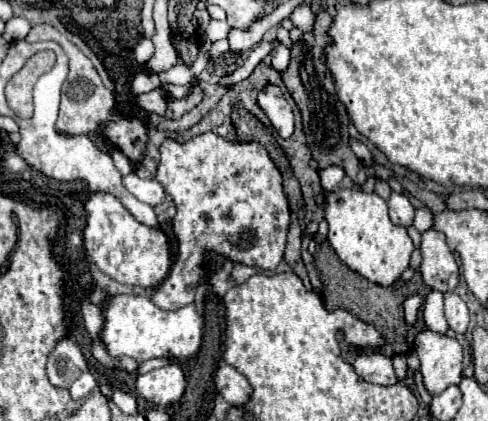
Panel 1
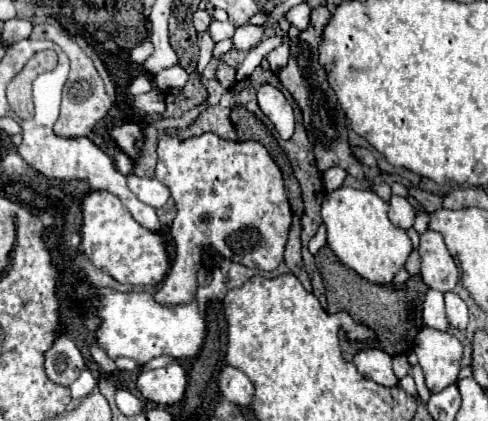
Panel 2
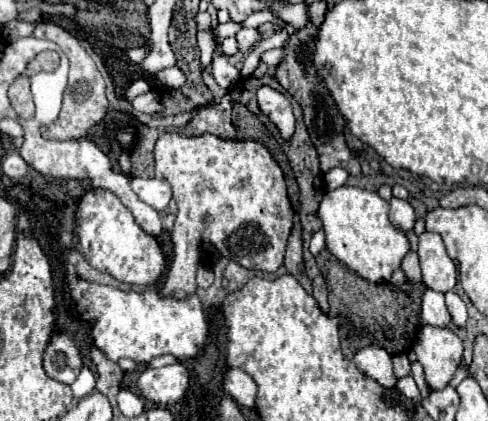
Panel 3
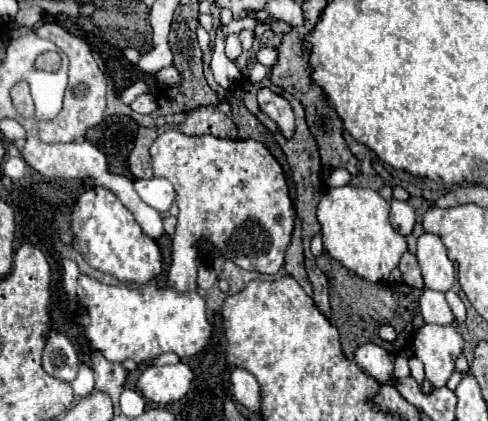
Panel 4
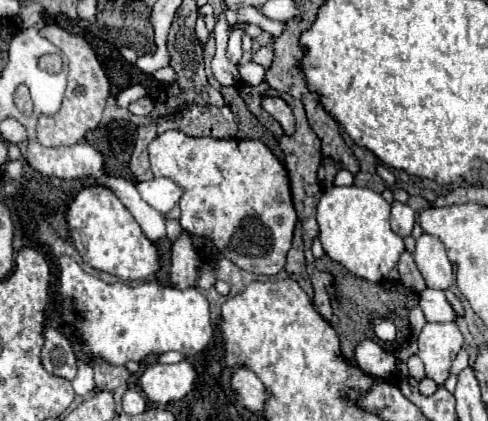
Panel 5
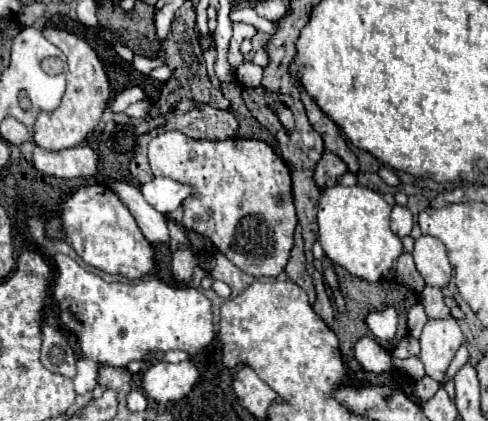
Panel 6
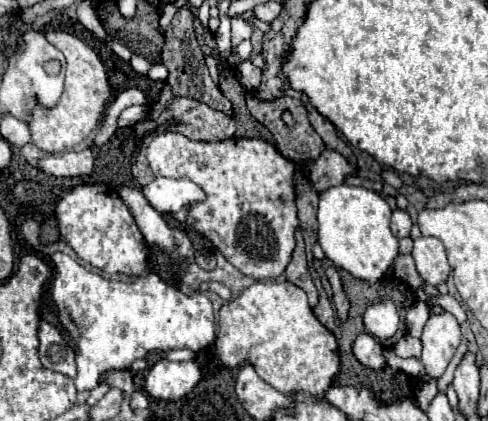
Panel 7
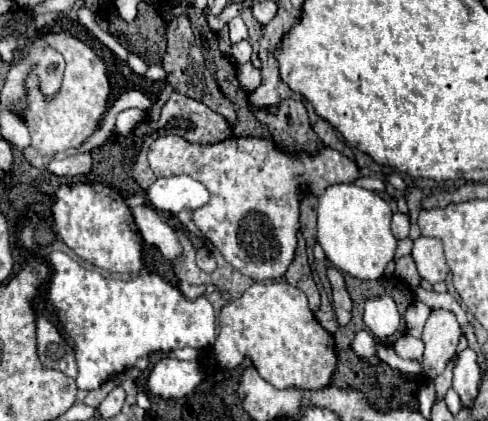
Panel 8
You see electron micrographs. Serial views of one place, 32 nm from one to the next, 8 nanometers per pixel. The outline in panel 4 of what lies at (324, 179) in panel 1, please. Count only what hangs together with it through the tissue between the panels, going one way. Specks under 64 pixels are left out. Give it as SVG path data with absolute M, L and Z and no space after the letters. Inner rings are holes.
M334 168L328 178L326 178L326 186L328 188L338 188L338 186L346 186L350 182L350 174L344 168Z

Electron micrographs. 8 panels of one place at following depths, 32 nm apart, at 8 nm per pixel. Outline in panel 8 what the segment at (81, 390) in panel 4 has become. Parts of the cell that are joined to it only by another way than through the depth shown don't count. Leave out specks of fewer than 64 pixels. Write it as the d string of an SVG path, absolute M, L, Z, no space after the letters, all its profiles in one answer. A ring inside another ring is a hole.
M64 252L48 256L52 278L48 298L58 310L64 332L74 340L80 390L96 390L112 374L130 370L134 362L152 352L176 348L208 348L216 340L216 318L206 296L188 300L176 286L154 272L142 272L132 280L104 278L88 270Z

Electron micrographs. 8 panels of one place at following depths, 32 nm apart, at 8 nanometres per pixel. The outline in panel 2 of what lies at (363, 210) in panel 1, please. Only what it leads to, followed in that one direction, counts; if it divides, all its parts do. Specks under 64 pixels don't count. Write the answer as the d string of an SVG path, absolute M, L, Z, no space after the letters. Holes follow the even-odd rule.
M342 186L326 194L322 202L322 220L328 228L328 246L334 254L370 282L390 284L412 252L412 242L406 230L388 220L388 204L372 190Z

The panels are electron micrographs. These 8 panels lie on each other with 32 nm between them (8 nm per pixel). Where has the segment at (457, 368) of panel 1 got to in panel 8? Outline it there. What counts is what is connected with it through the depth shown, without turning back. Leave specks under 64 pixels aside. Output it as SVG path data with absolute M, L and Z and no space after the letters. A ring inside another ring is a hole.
M432 310L422 332L422 342L424 342L422 366L430 378L436 378L444 372L446 364L456 354L460 336L462 332L452 312Z

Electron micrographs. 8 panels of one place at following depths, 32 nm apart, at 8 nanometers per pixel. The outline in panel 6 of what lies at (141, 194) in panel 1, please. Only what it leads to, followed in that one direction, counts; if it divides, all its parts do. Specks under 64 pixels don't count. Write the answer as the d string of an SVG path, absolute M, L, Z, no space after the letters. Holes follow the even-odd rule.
M154 178L146 184L140 184L138 188L144 200L162 214L168 214L180 208L184 196L192 192L186 184L176 184L176 180L170 180L170 178Z

